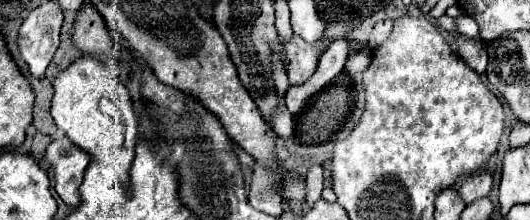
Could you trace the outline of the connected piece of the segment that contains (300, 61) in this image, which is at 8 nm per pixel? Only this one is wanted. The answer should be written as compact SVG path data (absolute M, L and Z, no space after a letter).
M296 34L290 40L282 42L282 48L284 48L282 52L288 62L288 80L292 86L300 86L312 78L312 74L316 72L320 54L326 50L326 46L328 46L326 34L316 42L304 42Z

